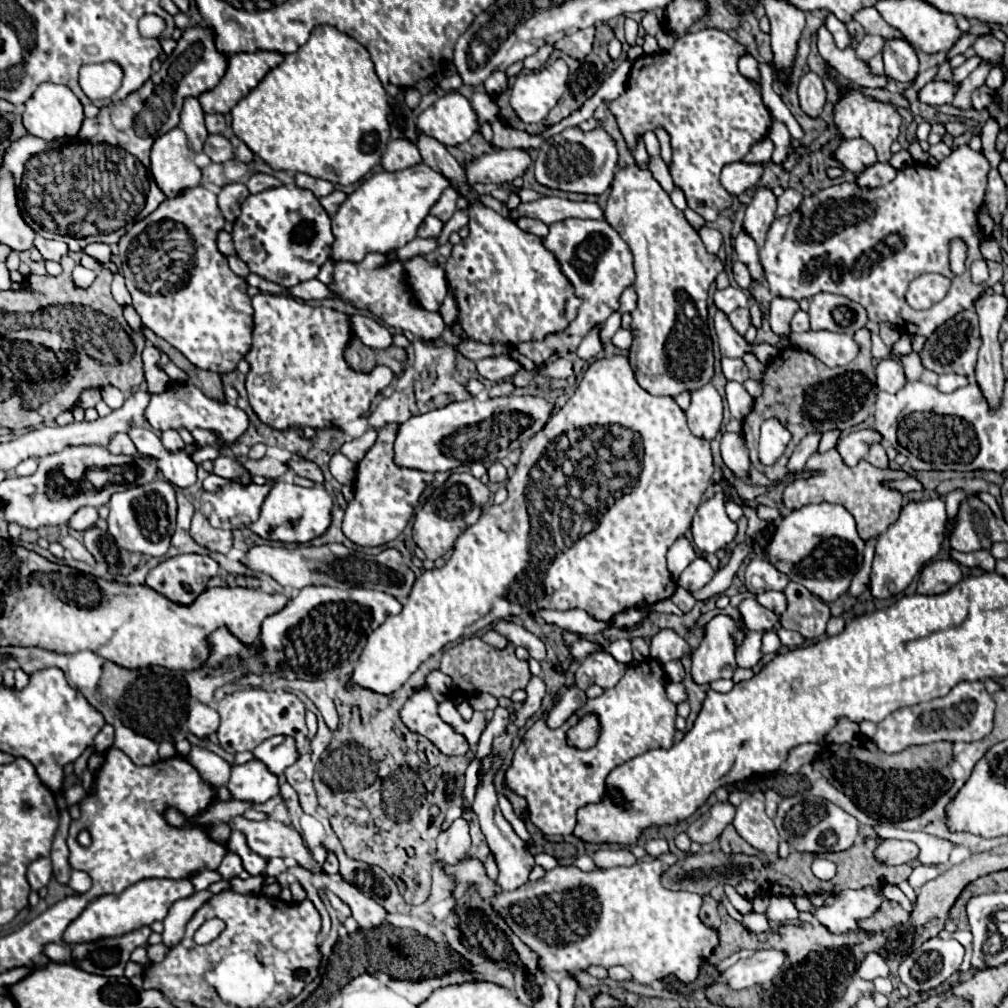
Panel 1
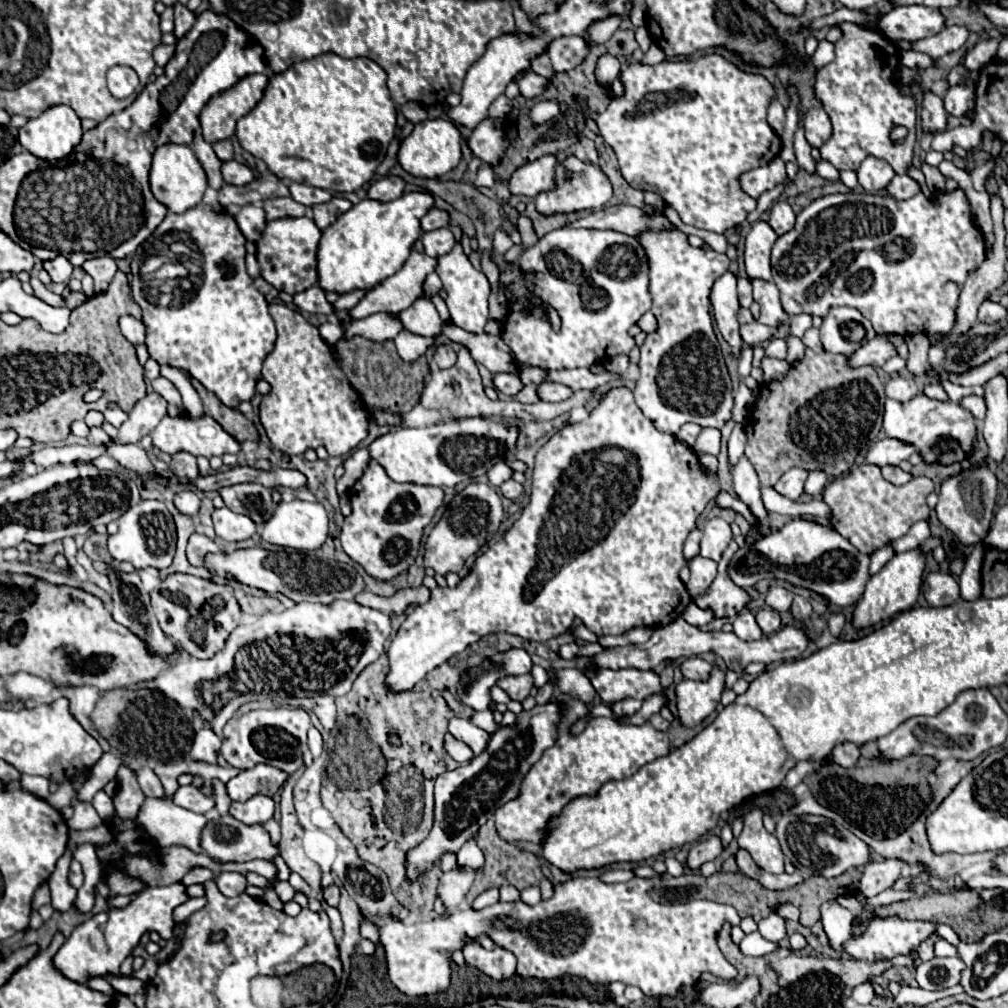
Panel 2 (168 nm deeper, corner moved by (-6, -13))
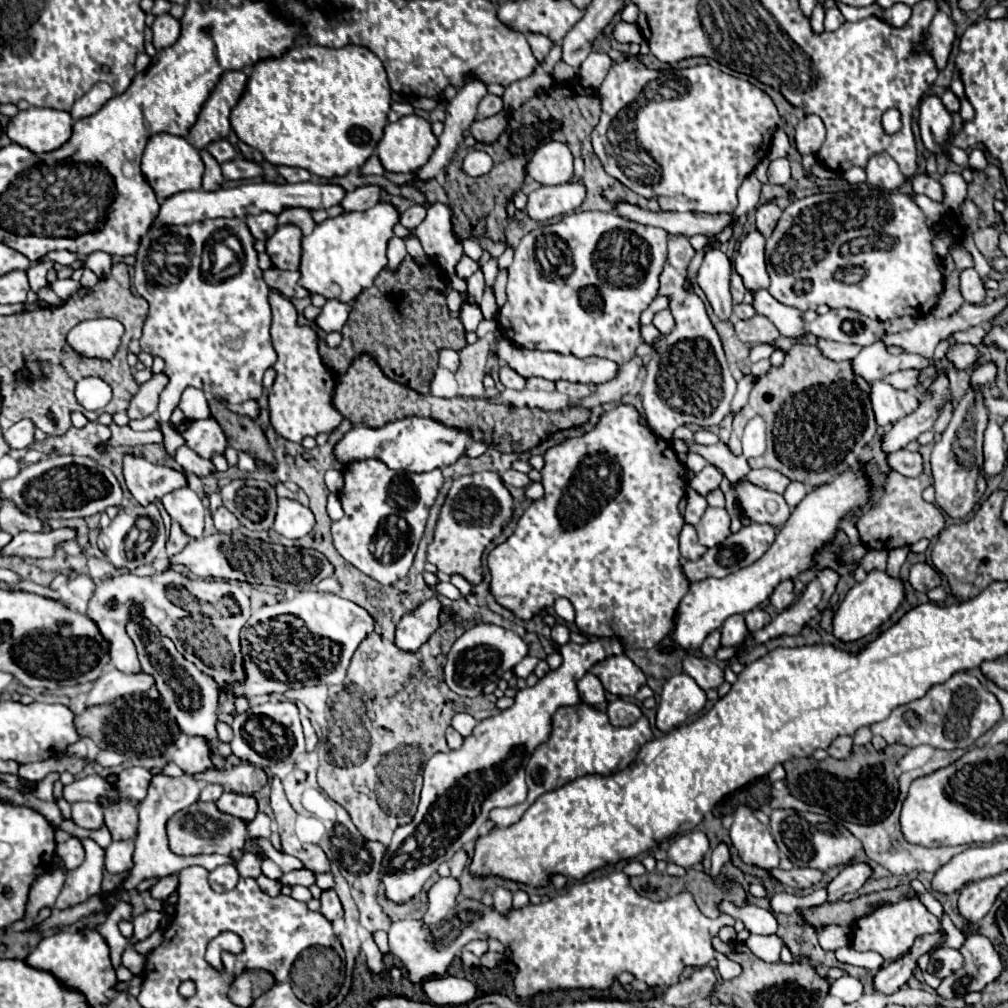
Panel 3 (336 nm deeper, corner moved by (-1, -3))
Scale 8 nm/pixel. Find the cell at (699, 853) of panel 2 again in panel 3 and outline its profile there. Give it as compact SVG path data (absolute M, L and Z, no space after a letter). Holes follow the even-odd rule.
M688 832L688 834L682 834L678 836L670 850L668 850L668 858L670 862L678 864L678 866L684 866L684 868L692 868L694 864L702 862L704 854L708 852L708 838L704 832Z

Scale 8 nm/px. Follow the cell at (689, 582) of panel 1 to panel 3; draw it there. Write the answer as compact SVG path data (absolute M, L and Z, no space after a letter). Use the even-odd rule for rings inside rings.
M684 524L682 532L680 532L680 552L682 552L682 556L684 556L686 560L698 560L706 550L708 550L708 548L698 542L694 526Z

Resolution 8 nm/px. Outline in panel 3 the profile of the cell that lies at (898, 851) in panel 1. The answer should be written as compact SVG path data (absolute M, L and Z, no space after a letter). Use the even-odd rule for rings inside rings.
M850 862L844 870L828 884L828 902L836 902L846 892L858 892L860 886L872 876L872 866L866 862Z

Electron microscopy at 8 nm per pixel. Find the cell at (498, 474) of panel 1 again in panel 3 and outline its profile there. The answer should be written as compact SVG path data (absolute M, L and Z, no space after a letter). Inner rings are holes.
M506 470L502 474L502 480L504 484L510 484L510 486L516 486L516 488L526 488L530 484L528 476L522 474L522 472L516 472L516 470Z

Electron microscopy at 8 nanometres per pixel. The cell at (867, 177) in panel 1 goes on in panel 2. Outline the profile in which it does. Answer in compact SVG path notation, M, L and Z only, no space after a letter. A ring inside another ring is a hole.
M895 176L887 190L891 192L893 198L907 200L907 198L911 198L911 196L921 192L921 184L915 178L911 178L911 176Z

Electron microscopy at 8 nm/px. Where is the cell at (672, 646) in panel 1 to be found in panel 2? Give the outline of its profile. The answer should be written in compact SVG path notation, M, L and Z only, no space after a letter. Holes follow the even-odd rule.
M691 656L691 658L687 658L681 664L681 672L683 672L685 678L689 678L689 680L701 680L701 682L709 678L711 668L713 666L709 662L705 662L703 658L699 658L699 656Z

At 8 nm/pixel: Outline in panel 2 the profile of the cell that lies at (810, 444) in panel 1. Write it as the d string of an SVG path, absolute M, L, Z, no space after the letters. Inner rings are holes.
M795 468L795 470L785 472L785 474L777 480L777 484L775 484L773 488L775 488L781 496L785 496L785 498L789 498L789 500L799 500L801 494L803 494L803 484L805 484L805 480L807 480L807 470Z

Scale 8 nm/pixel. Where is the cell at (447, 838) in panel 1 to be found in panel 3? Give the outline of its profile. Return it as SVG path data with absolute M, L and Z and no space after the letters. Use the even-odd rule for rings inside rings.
M452 876L440 878L430 890L428 890L428 910L424 914L426 924L434 924L446 918L446 914L456 906L456 896L460 894L460 882Z

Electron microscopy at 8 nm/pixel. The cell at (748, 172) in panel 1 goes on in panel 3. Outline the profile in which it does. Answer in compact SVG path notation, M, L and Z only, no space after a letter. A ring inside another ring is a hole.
M778 158L770 162L768 180L770 184L786 184L790 180L790 164L786 158Z

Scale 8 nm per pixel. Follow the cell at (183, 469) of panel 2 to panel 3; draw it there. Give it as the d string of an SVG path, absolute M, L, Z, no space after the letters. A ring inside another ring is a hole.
M186 446L176 450L174 460L184 468L184 472L190 472L196 476L208 476L214 472L214 466L210 460L200 458L196 452L190 452L190 448L186 448Z

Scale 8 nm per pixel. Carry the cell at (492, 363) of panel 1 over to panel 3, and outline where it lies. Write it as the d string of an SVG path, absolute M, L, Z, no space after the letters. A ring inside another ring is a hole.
M502 366L500 368L500 382L506 386L506 388L514 388L514 390L522 390L526 386L526 378L522 378L520 374L516 374L512 368L508 366Z

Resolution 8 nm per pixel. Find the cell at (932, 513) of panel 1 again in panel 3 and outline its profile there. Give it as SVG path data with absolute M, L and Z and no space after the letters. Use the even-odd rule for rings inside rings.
M870 570L866 580L850 588L850 592L844 596L838 612L834 614L834 636L852 642L858 638L864 638L872 634L880 624L884 624L890 614L900 606L904 600L904 580L900 576L890 576L886 570Z

